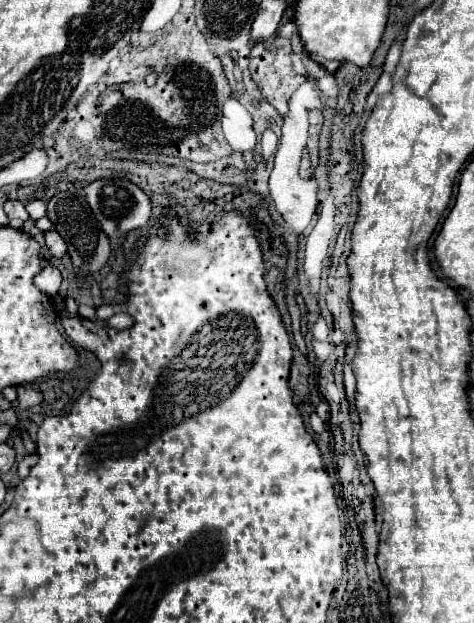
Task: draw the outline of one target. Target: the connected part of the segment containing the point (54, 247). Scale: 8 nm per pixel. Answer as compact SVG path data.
M46 231L46 233L44 233L44 239L46 239L48 251L50 251L54 257L62 259L64 253L66 253L66 243L64 243L64 239L62 239L56 231Z

